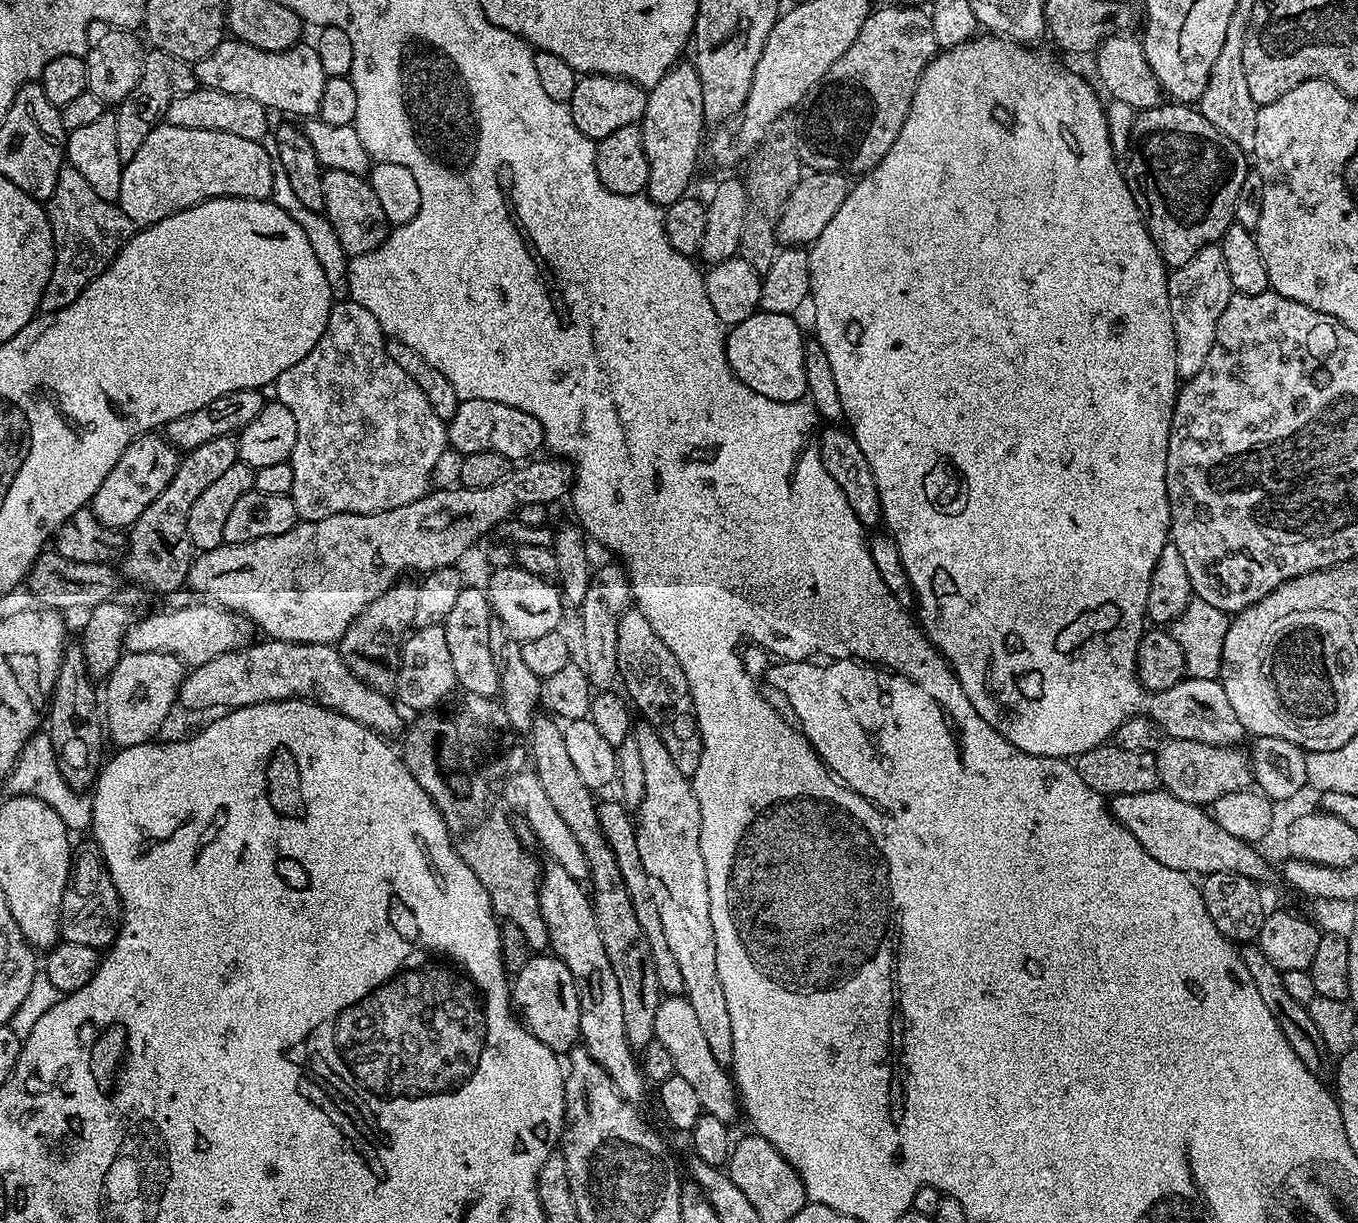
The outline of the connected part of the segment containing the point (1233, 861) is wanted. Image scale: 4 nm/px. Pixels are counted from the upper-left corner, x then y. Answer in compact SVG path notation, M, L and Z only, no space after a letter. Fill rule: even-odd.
M1157 790L1113 796L1110 811L1121 826L1142 842L1150 858L1158 858L1158 862L1170 866L1170 870L1189 874L1200 872L1201 877L1215 872L1233 872L1257 882L1263 882L1268 876L1268 864L1256 853L1257 849L1222 830L1216 819L1199 804L1182 802L1182 798L1174 798L1174 794Z

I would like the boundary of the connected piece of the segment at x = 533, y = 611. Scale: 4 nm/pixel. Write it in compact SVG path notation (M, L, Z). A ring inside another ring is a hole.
M519 566L498 568L486 583L488 600L492 604L495 619L501 620L515 640L521 642L550 634L561 627L560 619L566 613L566 605L559 587L551 579L535 576Z

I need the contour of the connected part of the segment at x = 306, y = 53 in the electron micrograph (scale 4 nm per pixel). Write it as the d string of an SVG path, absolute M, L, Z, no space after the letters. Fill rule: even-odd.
M226 38L206 58L195 61L194 71L199 87L222 90L222 94L238 94L254 98L264 108L276 112L289 112L299 118L312 118L322 106L322 86L326 79L321 59L311 43L301 42L281 52L256 49L246 42Z

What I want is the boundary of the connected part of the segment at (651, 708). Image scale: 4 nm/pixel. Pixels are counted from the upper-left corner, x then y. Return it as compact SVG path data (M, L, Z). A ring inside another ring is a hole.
M629 606L618 622L618 676L622 684L624 680L623 691L635 711L644 715L641 717L654 729L658 738L662 738L662 743L666 745L670 759L678 766L678 770L682 770L682 774L690 778L698 770L698 762L702 762L702 734L698 730L690 686L686 682L686 674L682 674L682 666L678 666L678 658L670 654L670 646L666 646L666 642L662 642L662 638L654 634L654 626L646 622L646 614L642 614L635 606Z

